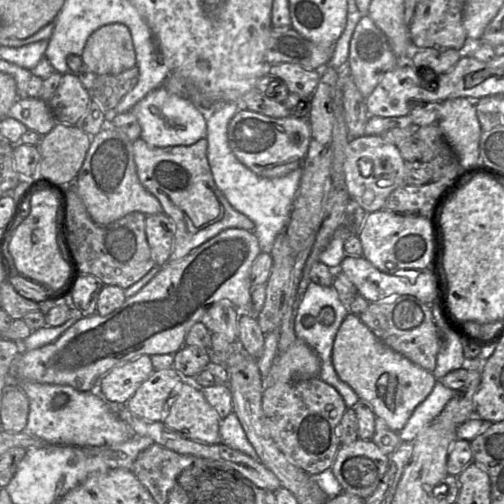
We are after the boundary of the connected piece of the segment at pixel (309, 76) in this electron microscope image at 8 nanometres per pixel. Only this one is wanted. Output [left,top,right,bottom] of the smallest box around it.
[270,63,320,97]

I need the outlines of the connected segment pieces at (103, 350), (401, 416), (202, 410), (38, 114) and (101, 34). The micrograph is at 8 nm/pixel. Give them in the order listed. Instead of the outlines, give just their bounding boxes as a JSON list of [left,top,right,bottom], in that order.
[[11,228,262,392],[331,313,437,433],[162,380,222,444],[7,96,57,136],[81,23,136,75]]

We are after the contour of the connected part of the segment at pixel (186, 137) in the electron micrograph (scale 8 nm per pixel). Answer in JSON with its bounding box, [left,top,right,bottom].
[131,86,207,147]

